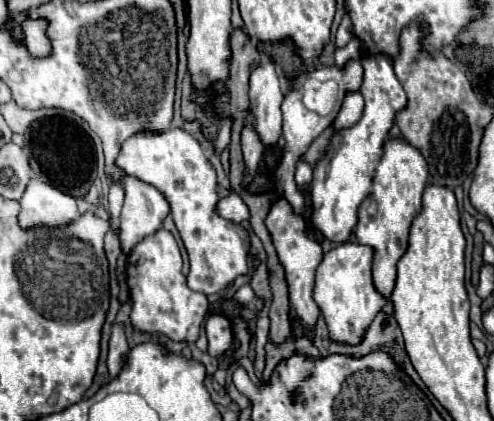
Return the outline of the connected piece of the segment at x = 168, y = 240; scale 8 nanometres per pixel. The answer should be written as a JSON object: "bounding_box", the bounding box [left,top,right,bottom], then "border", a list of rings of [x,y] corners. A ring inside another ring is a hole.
{"bounding_box":[128,228,208,344],"border":[[[158,228],[154,234],[140,240],[128,254],[128,292],[132,298],[130,324],[134,330],[162,334],[174,342],[194,344],[200,336],[204,316],[208,312],[206,294],[194,292],[182,274],[182,256],[174,236]]]}

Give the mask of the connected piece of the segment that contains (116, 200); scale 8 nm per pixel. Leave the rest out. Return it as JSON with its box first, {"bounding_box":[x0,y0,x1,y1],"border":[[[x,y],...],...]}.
{"bounding_box":[108,184,124,218],"border":[[[112,184],[112,186],[110,186],[110,194],[108,194],[108,210],[110,210],[110,218],[118,218],[118,216],[120,216],[122,200],[124,200],[124,190],[120,188],[120,184]]]}

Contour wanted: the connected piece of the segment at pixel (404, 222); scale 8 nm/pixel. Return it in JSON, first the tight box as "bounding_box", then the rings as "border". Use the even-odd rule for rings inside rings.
{"bounding_box":[356,140,428,302],"border":[[[388,140],[384,146],[382,160],[374,172],[372,194],[360,206],[358,226],[356,226],[356,240],[364,246],[370,246],[374,252],[374,266],[372,266],[372,280],[378,294],[390,302],[390,294],[396,284],[396,264],[408,250],[408,234],[414,216],[422,210],[422,192],[428,184],[428,166],[416,148],[402,140]]]}

